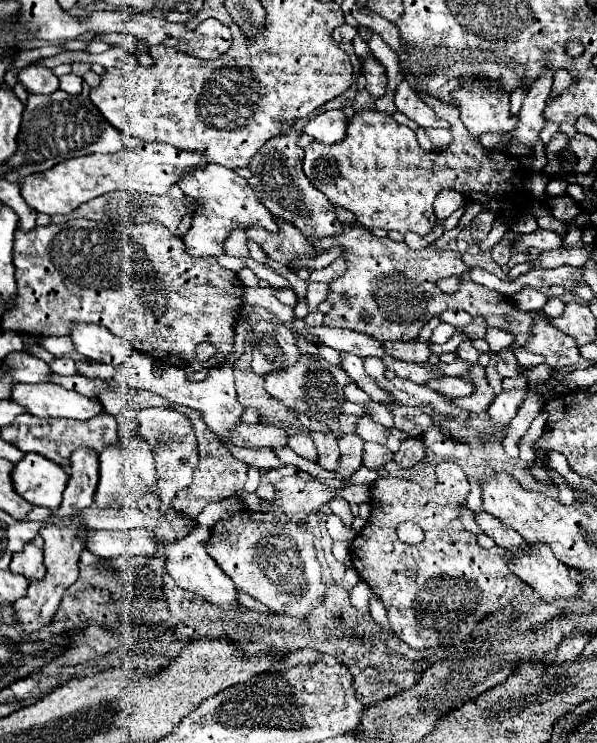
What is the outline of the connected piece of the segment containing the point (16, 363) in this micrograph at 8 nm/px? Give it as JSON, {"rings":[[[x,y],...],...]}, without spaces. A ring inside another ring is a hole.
{"rings":[[[17,351],[7,355],[9,367],[11,367],[11,377],[19,383],[49,383],[47,375],[51,375],[51,369],[45,361],[27,355],[25,351]]]}

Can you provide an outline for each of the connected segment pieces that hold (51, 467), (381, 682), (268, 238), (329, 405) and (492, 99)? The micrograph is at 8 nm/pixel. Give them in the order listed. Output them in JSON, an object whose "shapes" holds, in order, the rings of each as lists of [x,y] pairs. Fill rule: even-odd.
{"shapes":[[[[27,453],[13,469],[15,491],[33,505],[57,509],[61,503],[61,489],[65,489],[69,475],[53,461]]],[[[367,667],[359,675],[355,675],[355,693],[359,695],[359,701],[363,707],[369,707],[371,703],[385,701],[389,697],[395,697],[403,693],[405,689],[413,687],[417,683],[417,675],[411,671],[391,671],[389,675],[381,675],[379,669]]],[[[281,219],[277,221],[277,225],[279,225],[279,233],[269,233],[263,227],[249,227],[247,237],[255,241],[265,251],[267,257],[283,265],[289,265],[295,259],[315,257],[313,245],[305,239],[305,235],[297,227]]],[[[301,355],[301,359],[293,367],[269,375],[265,379],[265,391],[269,393],[269,397],[283,403],[291,413],[303,413],[321,423],[337,423],[339,415],[343,415],[343,403],[347,401],[347,397],[343,395],[343,387],[347,383],[351,383],[351,379],[343,369],[333,367],[321,357]]],[[[475,79],[453,91],[459,103],[461,121],[471,135],[509,133],[517,127],[517,119],[509,111],[509,93],[497,91],[489,81]]]]}

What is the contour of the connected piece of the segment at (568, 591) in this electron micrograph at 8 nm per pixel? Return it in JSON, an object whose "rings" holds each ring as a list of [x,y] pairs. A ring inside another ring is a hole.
{"rings":[[[529,545],[529,553],[513,555],[509,563],[511,571],[531,585],[545,603],[553,603],[557,599],[575,601],[581,589],[581,573],[563,565],[549,551],[547,545]]]}

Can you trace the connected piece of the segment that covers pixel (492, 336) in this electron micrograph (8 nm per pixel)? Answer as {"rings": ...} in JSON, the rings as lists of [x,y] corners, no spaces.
{"rings":[[[487,329],[485,341],[489,343],[489,353],[499,355],[501,349],[505,349],[513,343],[513,335],[507,331],[501,331],[501,329]]]}

